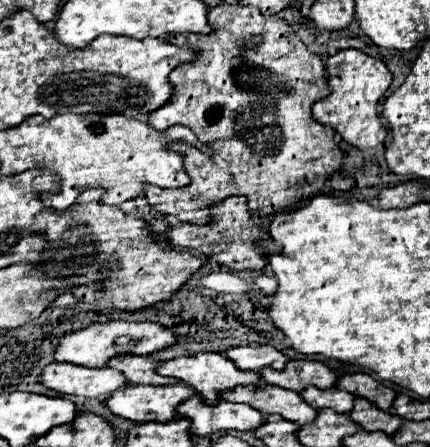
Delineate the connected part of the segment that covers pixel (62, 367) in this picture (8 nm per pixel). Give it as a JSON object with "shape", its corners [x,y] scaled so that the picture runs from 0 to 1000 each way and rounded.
{"shape":[[[119,812],[95,834],[95,857],[147,884],[193,884],[244,893],[249,884],[291,870],[300,857],[258,821],[202,826],[170,812]]]}

